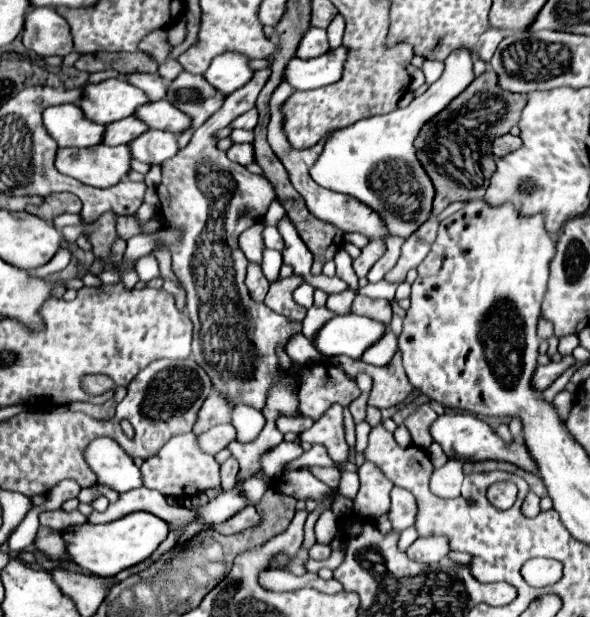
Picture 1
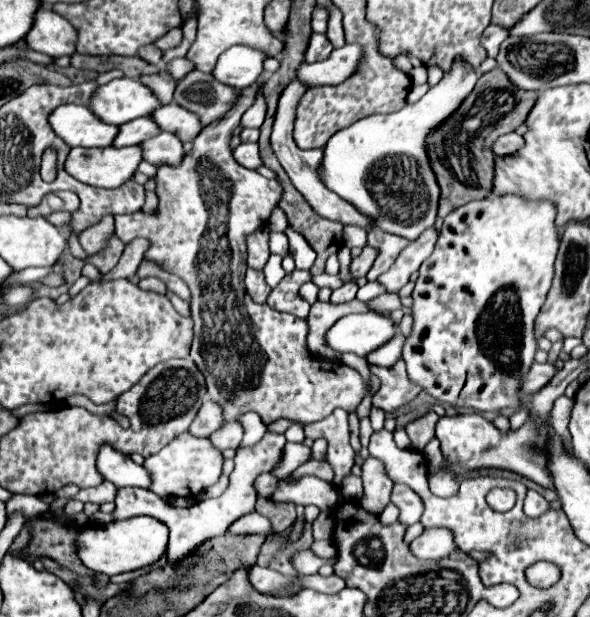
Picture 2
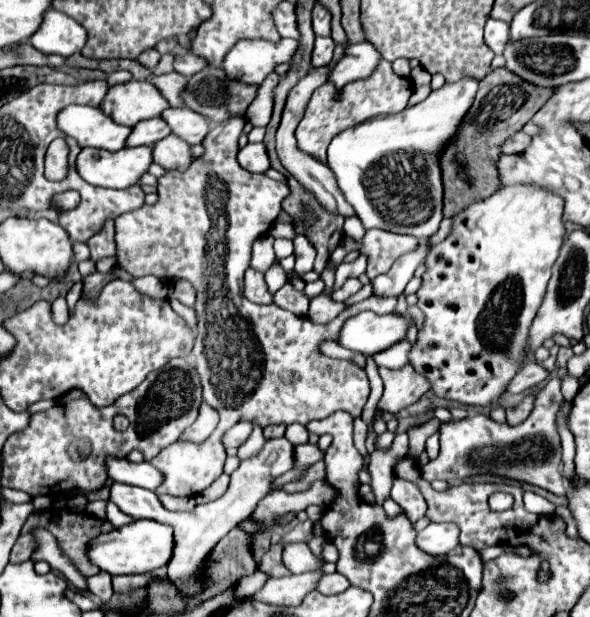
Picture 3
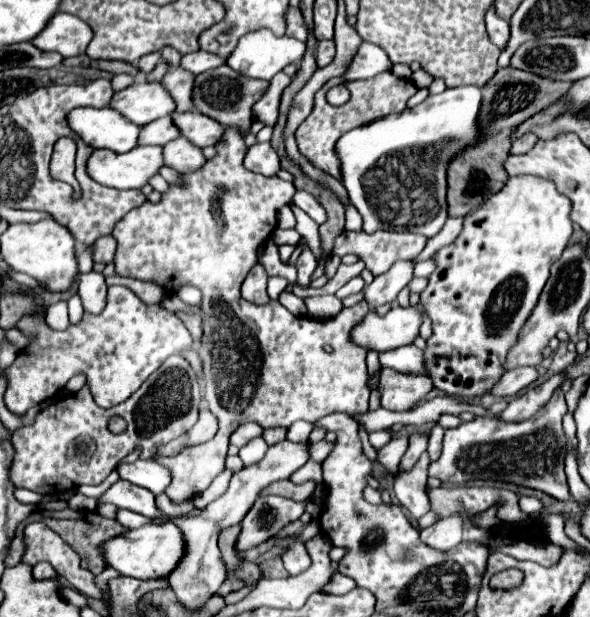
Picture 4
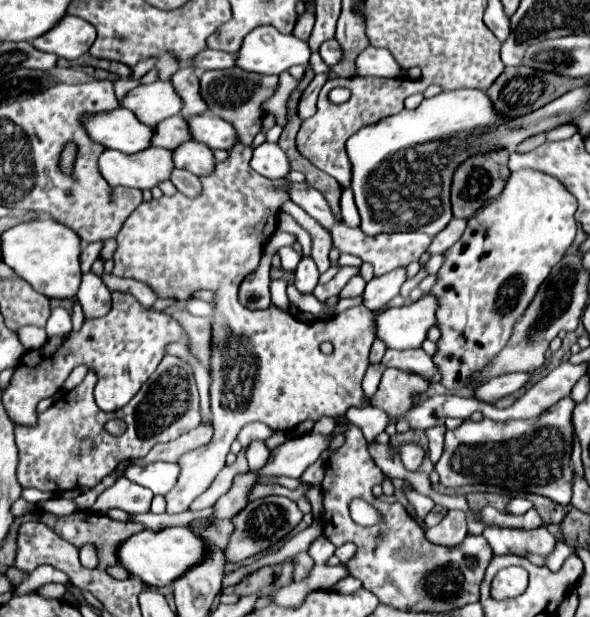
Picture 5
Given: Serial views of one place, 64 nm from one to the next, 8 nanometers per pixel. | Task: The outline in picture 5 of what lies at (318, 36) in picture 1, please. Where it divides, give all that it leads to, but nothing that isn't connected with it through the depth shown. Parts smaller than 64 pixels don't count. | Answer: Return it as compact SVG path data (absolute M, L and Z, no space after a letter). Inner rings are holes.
M326 40L326 42L322 42L322 46L320 46L320 56L322 56L322 60L324 60L328 66L336 64L336 62L340 60L340 56L342 56L338 42L336 42L336 40Z

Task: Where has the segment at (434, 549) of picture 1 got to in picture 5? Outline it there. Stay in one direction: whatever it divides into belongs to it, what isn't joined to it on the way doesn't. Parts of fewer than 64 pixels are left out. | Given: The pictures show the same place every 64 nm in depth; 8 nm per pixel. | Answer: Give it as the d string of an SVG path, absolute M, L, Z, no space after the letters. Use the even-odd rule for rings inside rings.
M450 510L438 526L426 528L426 538L438 546L454 546L456 542L462 542L466 534L466 516L460 510Z

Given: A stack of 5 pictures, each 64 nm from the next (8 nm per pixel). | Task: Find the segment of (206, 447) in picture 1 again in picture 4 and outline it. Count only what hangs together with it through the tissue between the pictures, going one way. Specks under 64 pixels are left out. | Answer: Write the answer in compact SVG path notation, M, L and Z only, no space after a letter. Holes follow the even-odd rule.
M244 422L244 424L240 424L240 426L232 432L230 444L242 448L244 444L248 444L248 442L250 442L252 438L256 438L256 436L262 436L262 428L260 428L258 424L254 424L254 422Z

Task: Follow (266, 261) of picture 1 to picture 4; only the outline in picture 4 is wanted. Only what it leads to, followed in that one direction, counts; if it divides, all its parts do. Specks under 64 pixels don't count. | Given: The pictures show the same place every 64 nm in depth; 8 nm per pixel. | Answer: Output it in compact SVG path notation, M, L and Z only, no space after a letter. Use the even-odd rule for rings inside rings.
M270 276L270 278L268 278L268 296L270 296L272 300L276 300L278 294L280 294L286 286L288 286L288 282L286 282L282 276Z

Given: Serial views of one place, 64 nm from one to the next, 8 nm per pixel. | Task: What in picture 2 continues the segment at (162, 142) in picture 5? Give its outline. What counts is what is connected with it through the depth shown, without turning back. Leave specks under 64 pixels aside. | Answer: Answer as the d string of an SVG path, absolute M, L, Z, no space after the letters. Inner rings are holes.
M136 118L118 126L114 146L140 144L140 140L146 140L148 136L156 136L156 132L160 132L160 128L150 118Z

